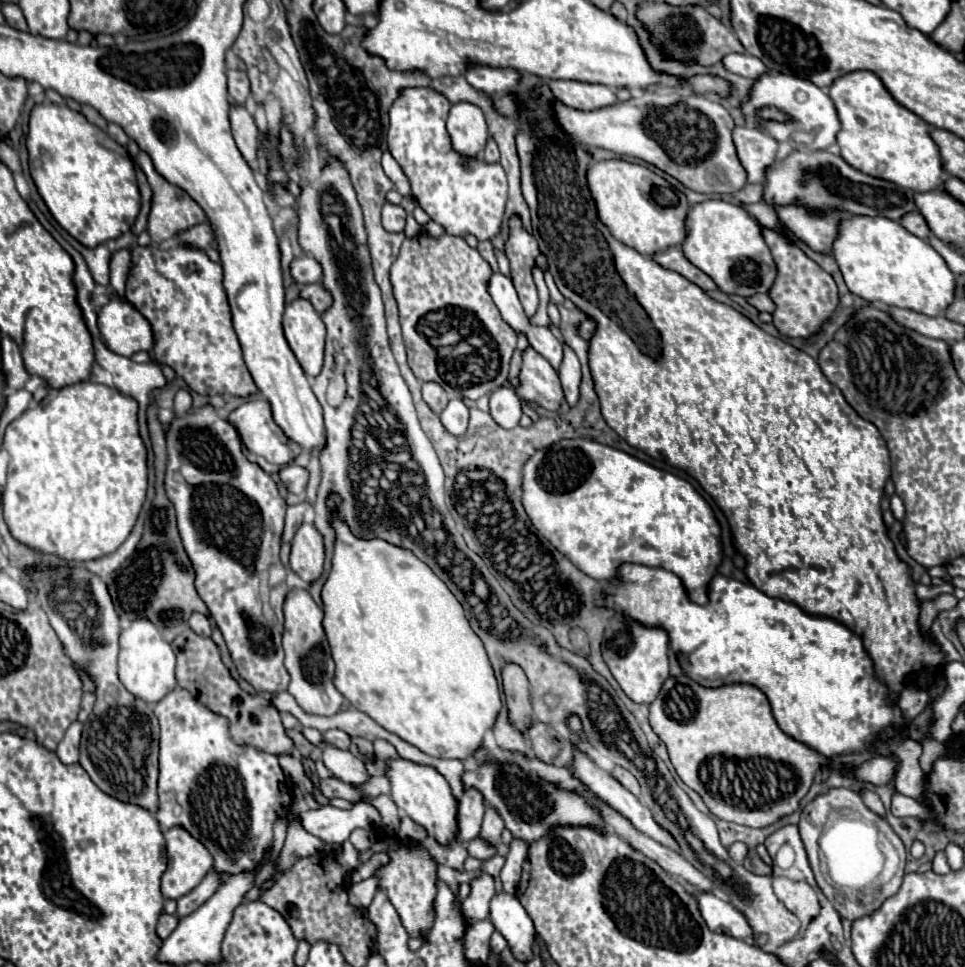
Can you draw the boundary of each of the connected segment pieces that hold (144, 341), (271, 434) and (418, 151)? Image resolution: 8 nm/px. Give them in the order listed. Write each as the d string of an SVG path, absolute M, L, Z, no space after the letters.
M115 292L99 312L99 332L107 348L121 356L133 356L139 350L149 352L155 346L153 328L143 314Z
M265 398L249 400L249 402L241 404L237 410L233 410L229 414L227 420L237 428L241 442L243 442L243 452L247 454L247 458L251 462L259 462L259 464L267 462L271 466L285 466L301 454L301 446L297 442L289 440L285 436L285 432L275 424L275 420L271 416L271 404Z
M401 88L397 100L389 108L389 152L403 168L411 182L411 196L429 215L433 222L443 226L447 234L473 234L479 242L491 240L501 232L505 202L507 202L507 176L499 162L487 164L479 158L467 158L459 154L449 138L445 120L451 102L433 88Z

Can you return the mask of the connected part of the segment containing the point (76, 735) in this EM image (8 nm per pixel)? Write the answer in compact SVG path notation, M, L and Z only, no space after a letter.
M75 720L67 732L65 732L65 738L59 742L57 746L57 756L63 764L75 764L79 760L79 740L81 740L81 730L83 730L83 724L79 720Z

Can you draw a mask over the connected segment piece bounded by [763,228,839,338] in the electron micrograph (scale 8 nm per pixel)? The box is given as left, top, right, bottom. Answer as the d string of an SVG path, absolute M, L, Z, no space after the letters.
M763 228L763 236L777 262L777 280L769 294L777 306L777 310L773 312L773 322L785 336L807 338L809 334L819 330L823 320L833 314L835 304L839 304L837 284L819 264L809 260L801 248L787 244L787 240L777 232Z

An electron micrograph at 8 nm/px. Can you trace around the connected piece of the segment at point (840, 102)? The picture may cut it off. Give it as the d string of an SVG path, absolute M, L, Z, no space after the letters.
M849 72L829 86L829 96L841 120L837 146L847 164L875 178L907 186L915 192L929 192L943 184L943 160L939 146L929 136L931 126L901 106L877 74Z

